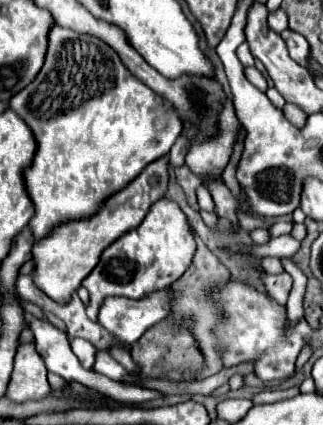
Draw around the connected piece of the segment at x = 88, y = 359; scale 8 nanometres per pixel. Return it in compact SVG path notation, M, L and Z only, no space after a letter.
M74 338L70 344L72 344L72 350L74 350L74 354L78 356L80 364L82 364L86 370L90 370L90 368L94 366L94 354L96 354L96 348L94 348L90 342L82 340L82 338Z

